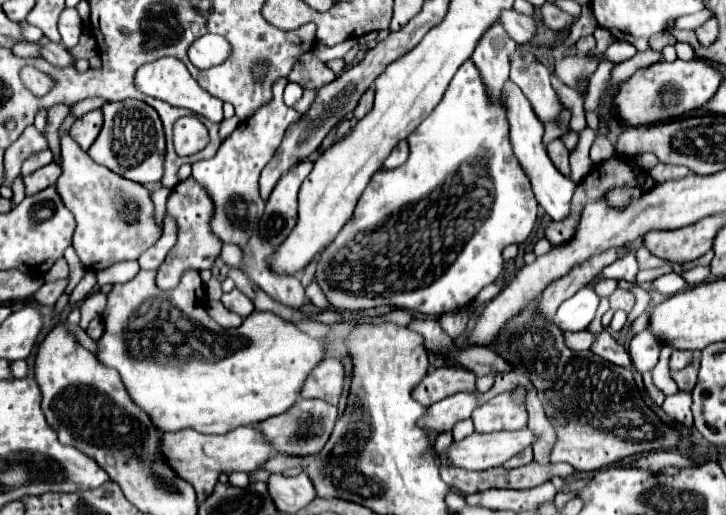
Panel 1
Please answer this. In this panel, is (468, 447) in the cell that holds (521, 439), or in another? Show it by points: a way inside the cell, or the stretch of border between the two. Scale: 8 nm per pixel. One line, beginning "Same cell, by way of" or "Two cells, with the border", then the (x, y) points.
Same cell, by way of (495, 447)

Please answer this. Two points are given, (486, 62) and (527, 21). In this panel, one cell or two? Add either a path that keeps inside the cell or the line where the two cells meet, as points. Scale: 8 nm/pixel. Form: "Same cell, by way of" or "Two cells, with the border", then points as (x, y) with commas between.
Two cells, with the border (499, 22), (501, 23), (501, 26), (505, 28), (506, 33), (509, 34), (509, 36), (518, 45)

